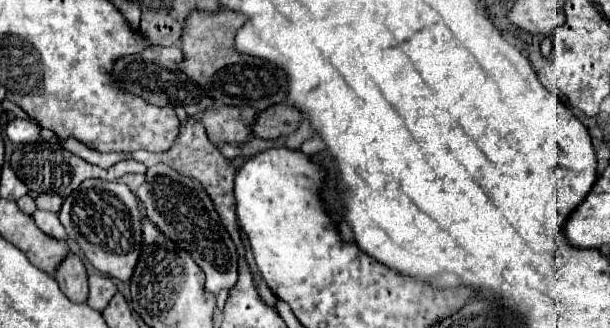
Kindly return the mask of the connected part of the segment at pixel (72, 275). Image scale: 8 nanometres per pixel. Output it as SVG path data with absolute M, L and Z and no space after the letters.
M69 254L61 266L57 268L55 272L55 280L59 284L59 288L63 290L63 294L81 304L81 302L87 302L87 294L89 294L89 284L87 284L87 270L83 266L83 262L75 256L75 254Z

